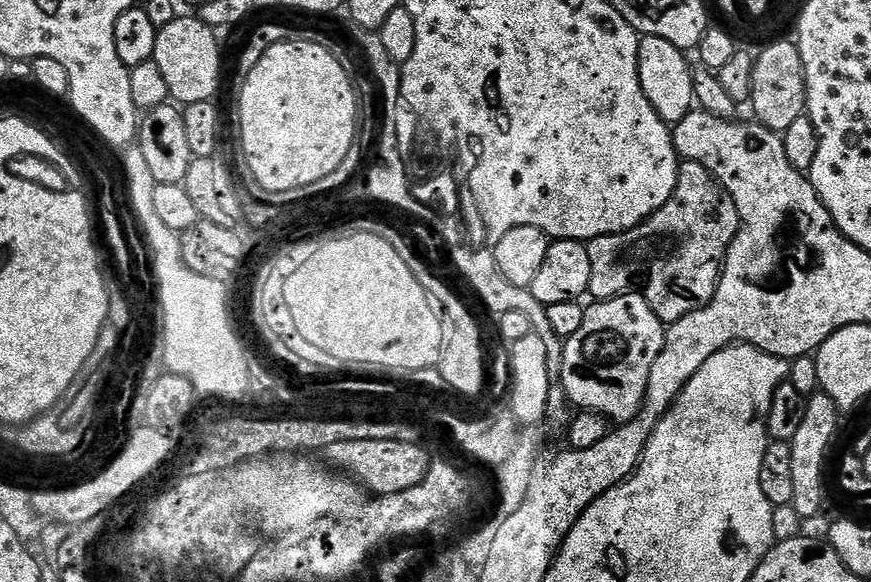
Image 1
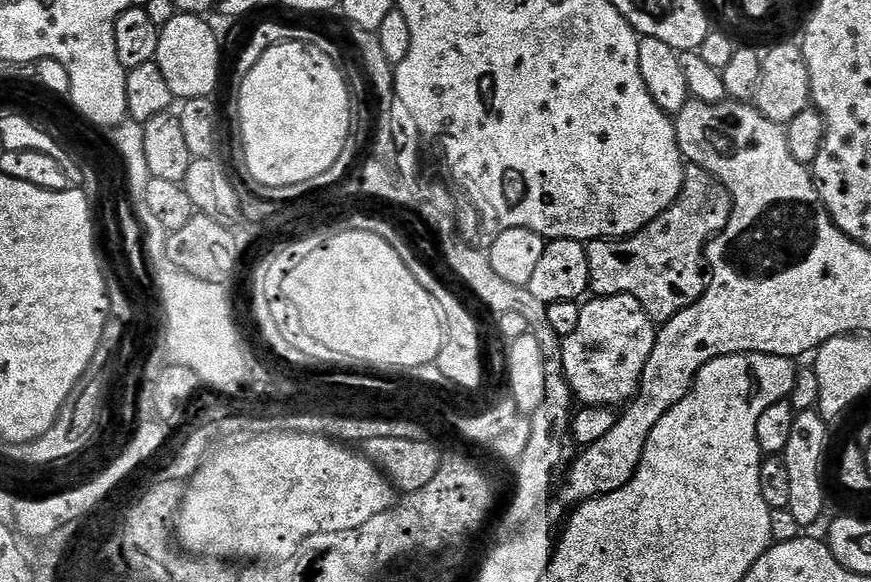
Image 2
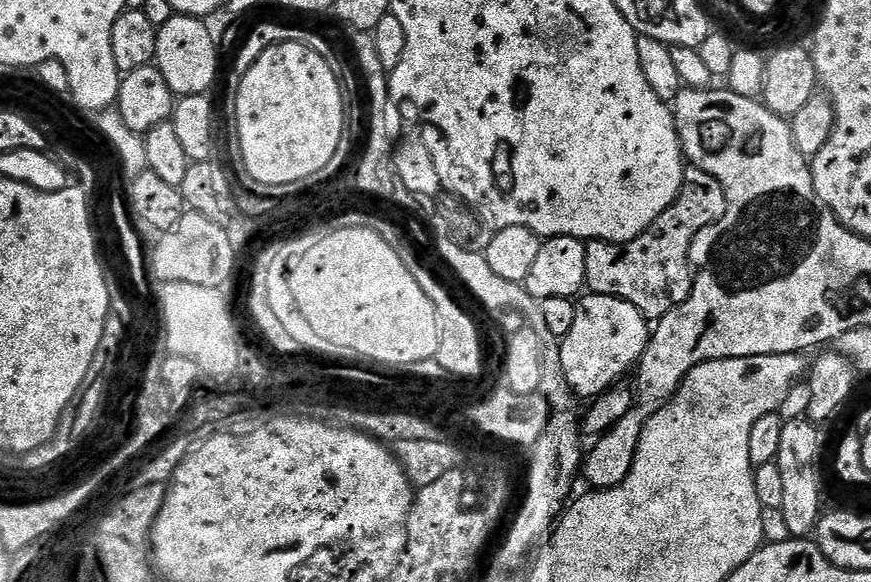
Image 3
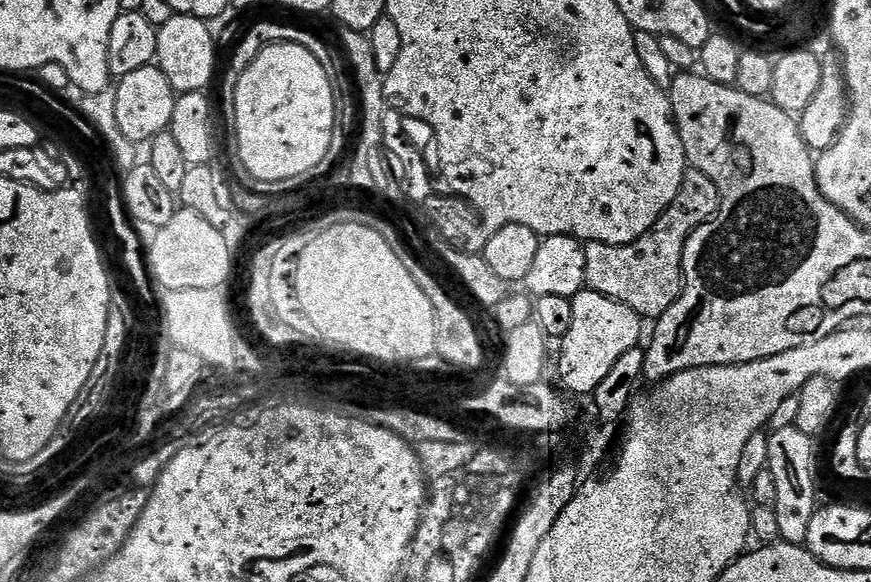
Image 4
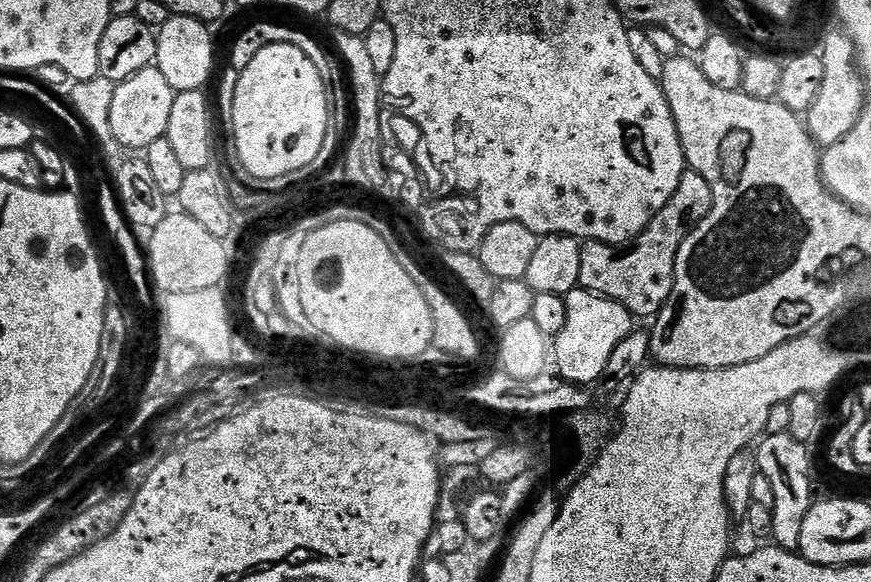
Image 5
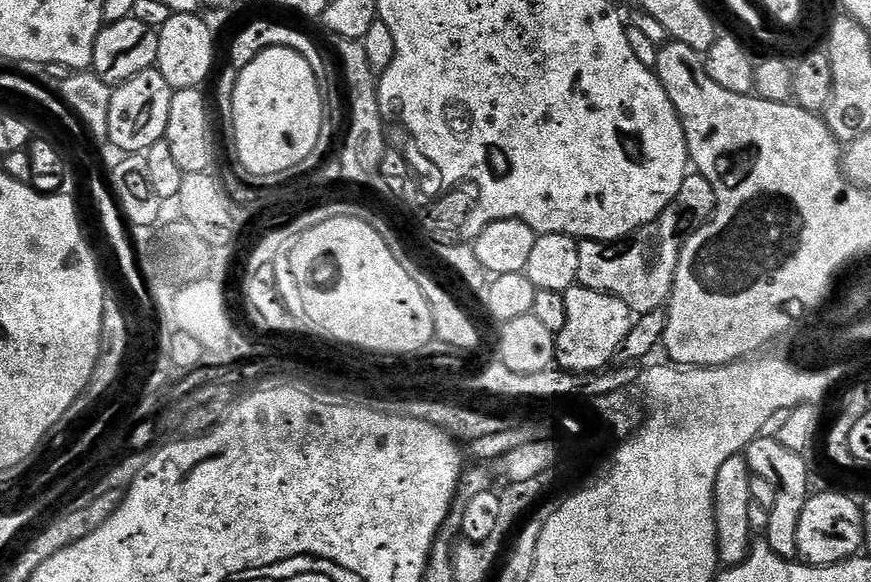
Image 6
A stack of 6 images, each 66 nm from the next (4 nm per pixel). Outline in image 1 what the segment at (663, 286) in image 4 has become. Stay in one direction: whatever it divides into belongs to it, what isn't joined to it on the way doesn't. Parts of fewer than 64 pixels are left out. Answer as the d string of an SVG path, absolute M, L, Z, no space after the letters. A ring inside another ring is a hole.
M684 160L680 165L674 194L668 199L666 206L659 208L649 220L642 221L637 228L587 241L590 254L588 291L591 299L599 302L637 291L646 298L650 310L658 314L665 326L678 322L686 318L686 314L694 314L694 310L705 308L714 298L724 256L739 229L740 215L732 195L710 174L710 170L706 170L706 166L693 160Z

